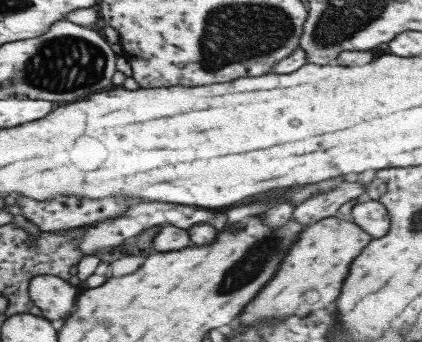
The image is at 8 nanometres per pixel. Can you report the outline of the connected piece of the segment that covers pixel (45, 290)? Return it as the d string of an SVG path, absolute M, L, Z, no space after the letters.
M35 275L29 281L28 294L34 311L49 321L65 319L77 299L76 287L57 275Z

